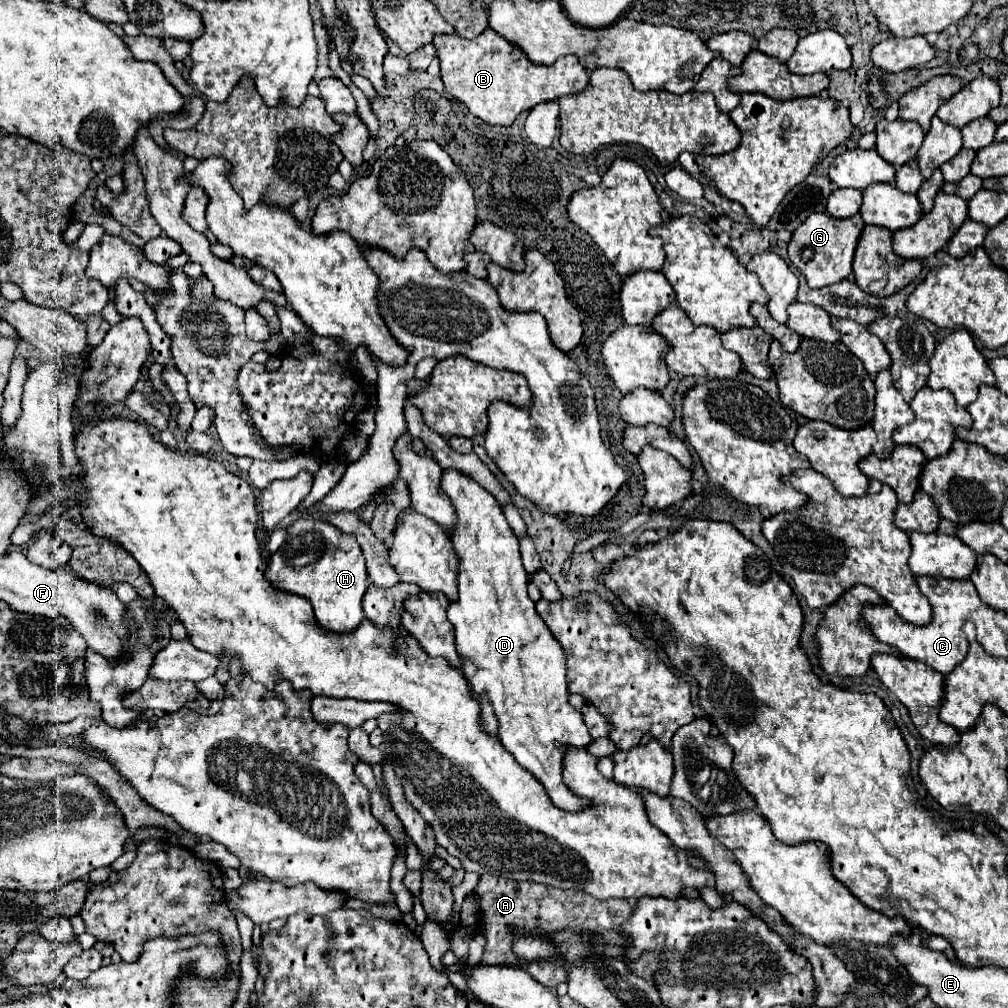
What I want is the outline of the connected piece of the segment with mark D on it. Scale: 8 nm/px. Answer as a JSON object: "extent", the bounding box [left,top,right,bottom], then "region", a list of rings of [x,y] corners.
{"extent":[442,470,590,812],"region":[[[446,470],[442,474],[442,490],[452,498],[458,516],[456,530],[450,538],[460,562],[458,602],[450,602],[448,620],[454,624],[456,632],[456,650],[462,658],[460,670],[464,672],[476,694],[488,696],[498,718],[498,738],[502,736],[504,748],[516,758],[522,768],[532,772],[542,782],[548,796],[558,808],[574,812],[574,794],[562,782],[562,758],[572,746],[584,748],[590,734],[584,726],[582,714],[576,712],[568,702],[570,692],[566,682],[564,652],[558,640],[554,640],[552,632],[538,616],[534,602],[526,592],[528,574],[522,566],[518,536],[508,526],[496,498],[472,478],[456,470]]]}

